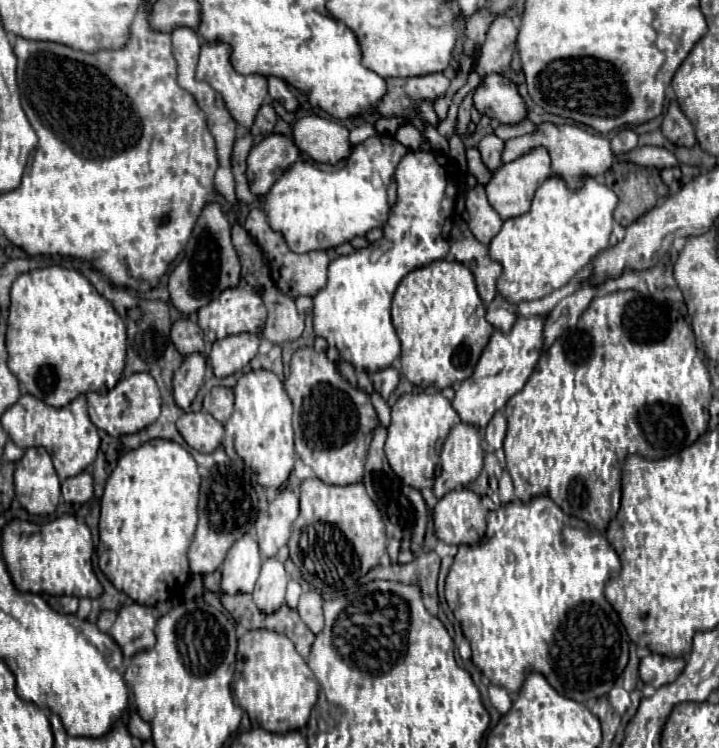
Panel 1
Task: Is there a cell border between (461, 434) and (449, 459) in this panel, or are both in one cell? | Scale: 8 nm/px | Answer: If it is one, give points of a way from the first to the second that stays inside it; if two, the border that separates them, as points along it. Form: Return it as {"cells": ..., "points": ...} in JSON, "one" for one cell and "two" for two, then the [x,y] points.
{"cells":"one","points":[[452,465]]}

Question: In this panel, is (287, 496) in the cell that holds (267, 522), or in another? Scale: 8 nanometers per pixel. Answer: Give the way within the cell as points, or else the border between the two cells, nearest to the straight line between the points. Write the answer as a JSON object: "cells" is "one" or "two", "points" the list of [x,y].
{"cells":"one","points":[[281,520]]}

